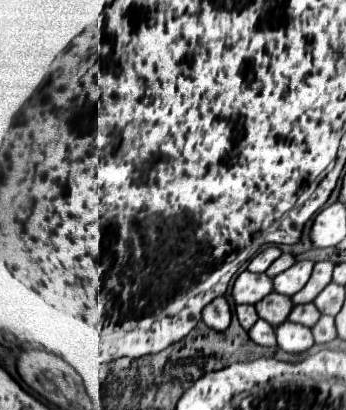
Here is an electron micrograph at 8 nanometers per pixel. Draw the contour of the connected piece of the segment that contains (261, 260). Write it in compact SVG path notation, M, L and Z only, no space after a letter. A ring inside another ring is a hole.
M268 246L266 250L262 250L256 258L252 258L252 262L248 264L248 270L250 272L256 272L256 274L262 274L266 272L266 268L282 254L282 250L278 246Z

